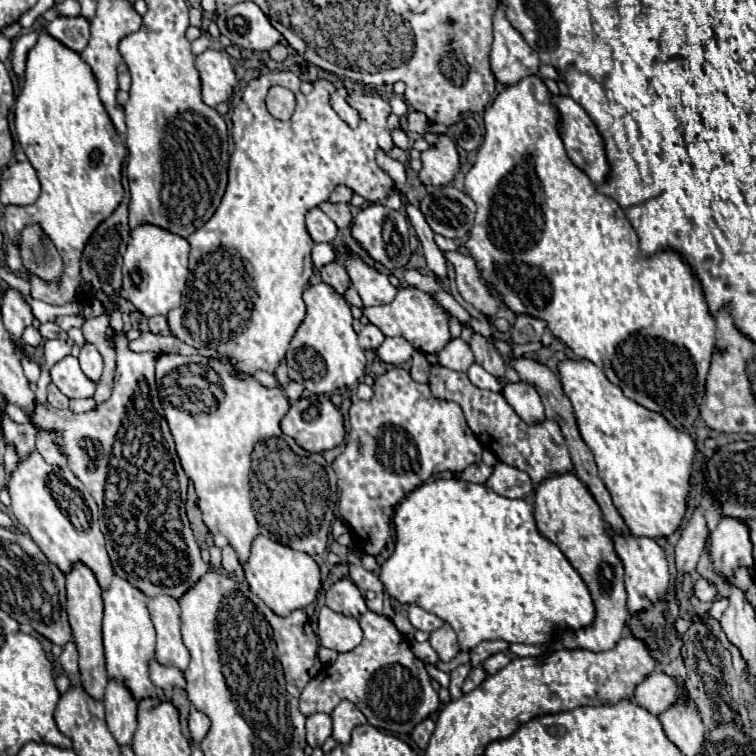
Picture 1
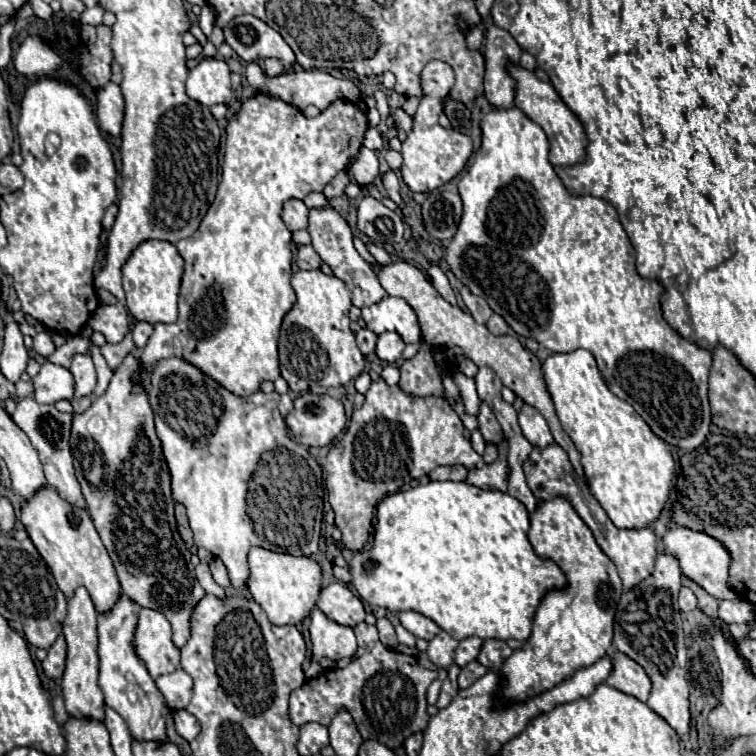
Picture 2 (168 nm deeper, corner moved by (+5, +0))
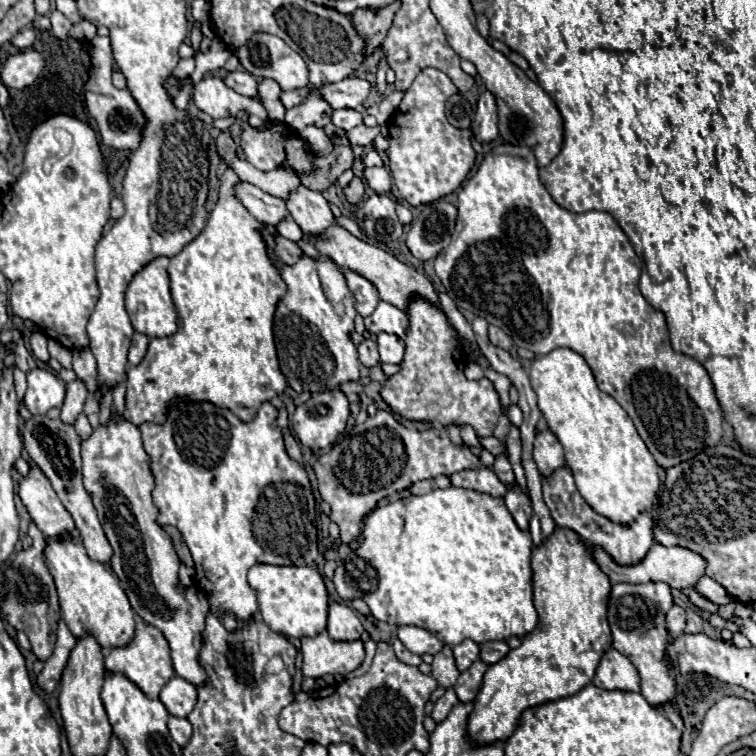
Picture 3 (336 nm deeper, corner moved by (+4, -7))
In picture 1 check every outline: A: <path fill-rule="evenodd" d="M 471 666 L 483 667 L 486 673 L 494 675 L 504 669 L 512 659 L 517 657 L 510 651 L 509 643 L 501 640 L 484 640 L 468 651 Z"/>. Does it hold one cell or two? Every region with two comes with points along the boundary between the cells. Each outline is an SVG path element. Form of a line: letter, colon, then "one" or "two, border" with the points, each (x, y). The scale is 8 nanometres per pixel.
A: two, border (508, 648), (494, 652), (481, 665)

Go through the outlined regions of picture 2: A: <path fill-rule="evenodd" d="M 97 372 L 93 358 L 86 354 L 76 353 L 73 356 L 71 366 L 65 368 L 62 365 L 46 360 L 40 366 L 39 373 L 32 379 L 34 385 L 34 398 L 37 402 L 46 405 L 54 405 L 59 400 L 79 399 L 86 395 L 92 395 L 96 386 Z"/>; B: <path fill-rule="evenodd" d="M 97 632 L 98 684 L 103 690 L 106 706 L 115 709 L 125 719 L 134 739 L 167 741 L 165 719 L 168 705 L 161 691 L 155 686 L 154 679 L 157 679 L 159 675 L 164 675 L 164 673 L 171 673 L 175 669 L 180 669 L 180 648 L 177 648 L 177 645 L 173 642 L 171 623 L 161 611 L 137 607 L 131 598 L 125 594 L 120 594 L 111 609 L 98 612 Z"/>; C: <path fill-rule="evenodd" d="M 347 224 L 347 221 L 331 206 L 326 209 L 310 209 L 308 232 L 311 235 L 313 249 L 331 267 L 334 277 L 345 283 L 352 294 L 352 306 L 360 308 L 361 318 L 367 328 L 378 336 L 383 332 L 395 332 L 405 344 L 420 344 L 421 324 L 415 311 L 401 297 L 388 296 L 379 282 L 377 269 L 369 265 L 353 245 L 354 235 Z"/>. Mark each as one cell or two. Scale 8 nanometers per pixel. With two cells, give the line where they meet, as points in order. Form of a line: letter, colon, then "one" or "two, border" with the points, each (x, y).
A: two, border (68, 368), (74, 381), (73, 397)
B: two, border (137, 607), (138, 620), (134, 631), (134, 649), (144, 662), (148, 674), (153, 679)
C: two, border (387, 296), (373, 303), (360, 308)

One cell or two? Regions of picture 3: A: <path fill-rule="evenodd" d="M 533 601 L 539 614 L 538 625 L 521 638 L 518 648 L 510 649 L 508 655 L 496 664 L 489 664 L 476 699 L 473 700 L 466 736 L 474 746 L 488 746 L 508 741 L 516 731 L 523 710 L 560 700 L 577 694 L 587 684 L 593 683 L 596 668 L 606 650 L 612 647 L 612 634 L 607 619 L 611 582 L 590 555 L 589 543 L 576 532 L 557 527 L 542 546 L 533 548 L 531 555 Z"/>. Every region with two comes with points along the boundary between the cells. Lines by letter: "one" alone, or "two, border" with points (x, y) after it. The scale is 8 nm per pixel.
A: one

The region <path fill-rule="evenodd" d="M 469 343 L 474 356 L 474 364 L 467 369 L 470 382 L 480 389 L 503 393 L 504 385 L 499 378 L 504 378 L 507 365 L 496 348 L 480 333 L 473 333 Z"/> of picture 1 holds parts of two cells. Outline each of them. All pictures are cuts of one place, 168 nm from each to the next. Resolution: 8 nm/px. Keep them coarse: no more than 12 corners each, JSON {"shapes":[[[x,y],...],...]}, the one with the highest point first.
{"shapes":[[[473,333],[469,349],[474,362],[504,378],[507,365],[496,348]],[[474,363],[467,369],[470,382],[480,389],[503,393],[499,378]]]}

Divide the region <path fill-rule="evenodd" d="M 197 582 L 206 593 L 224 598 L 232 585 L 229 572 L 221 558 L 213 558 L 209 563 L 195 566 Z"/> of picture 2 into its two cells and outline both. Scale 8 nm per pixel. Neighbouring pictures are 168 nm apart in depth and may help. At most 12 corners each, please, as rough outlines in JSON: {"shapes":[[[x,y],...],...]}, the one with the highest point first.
{"shapes":[[[222,559],[208,564],[215,583],[229,591],[232,583]],[[208,563],[195,566],[197,582],[206,593],[224,598],[228,591],[215,583]]]}

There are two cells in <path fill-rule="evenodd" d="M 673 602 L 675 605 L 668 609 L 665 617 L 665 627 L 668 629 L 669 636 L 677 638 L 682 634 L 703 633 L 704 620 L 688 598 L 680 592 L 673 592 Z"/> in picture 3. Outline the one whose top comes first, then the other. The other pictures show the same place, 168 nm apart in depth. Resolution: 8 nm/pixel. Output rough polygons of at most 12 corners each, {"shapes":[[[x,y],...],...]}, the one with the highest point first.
{"shapes":[[[680,592],[673,602],[686,615],[684,633],[703,633],[699,610]],[[672,605],[665,617],[671,638],[685,634],[686,615]]]}

